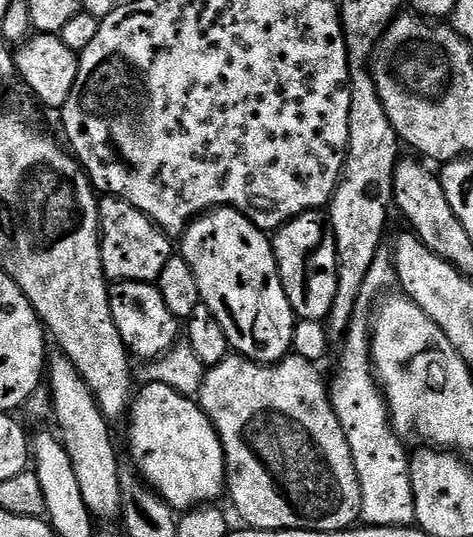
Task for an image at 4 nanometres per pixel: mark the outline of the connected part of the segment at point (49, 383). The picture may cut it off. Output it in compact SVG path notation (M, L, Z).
M63 354L49 359L46 364L46 387L52 398L51 419L56 419L60 427L58 438L64 444L66 454L70 454L70 462L74 466L74 475L78 478L78 486L82 489L82 502L86 502L86 510L97 521L112 520L121 515L120 473L122 465L116 457L116 444L112 441L110 422L96 405L96 395L89 390L82 374Z

